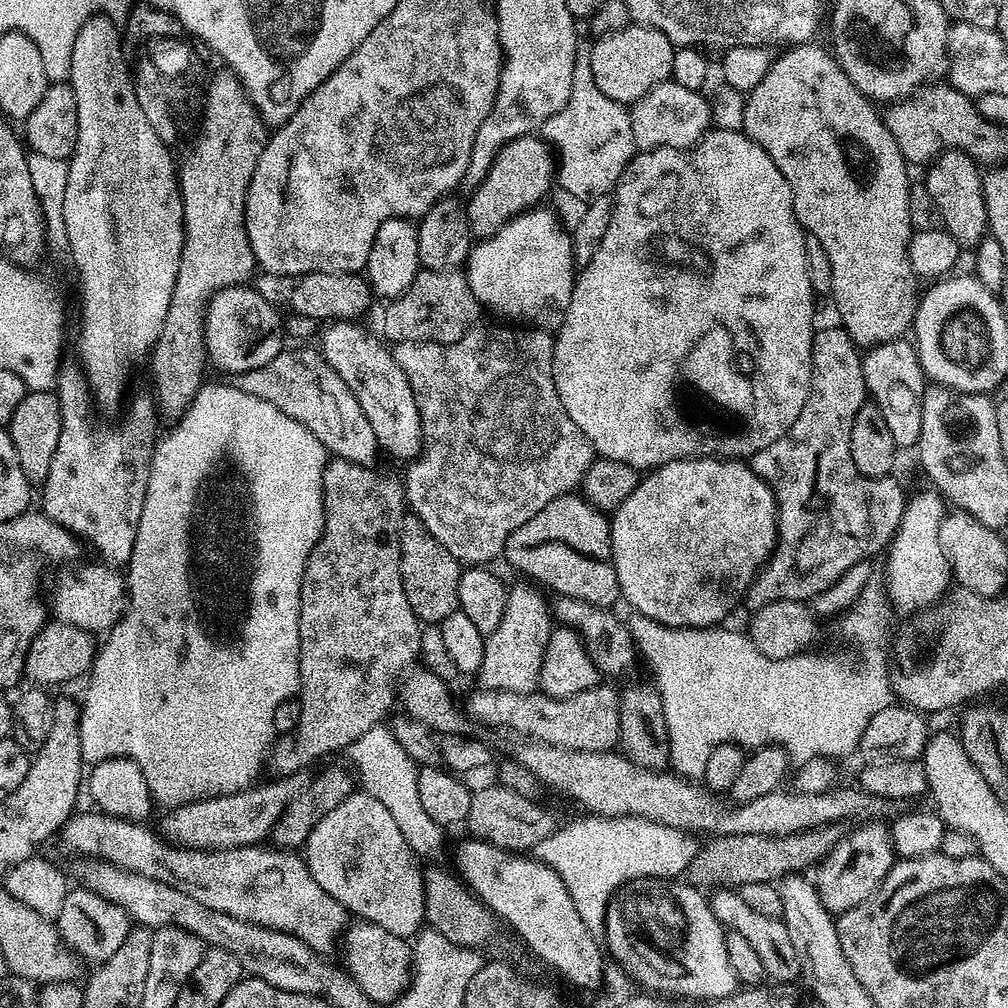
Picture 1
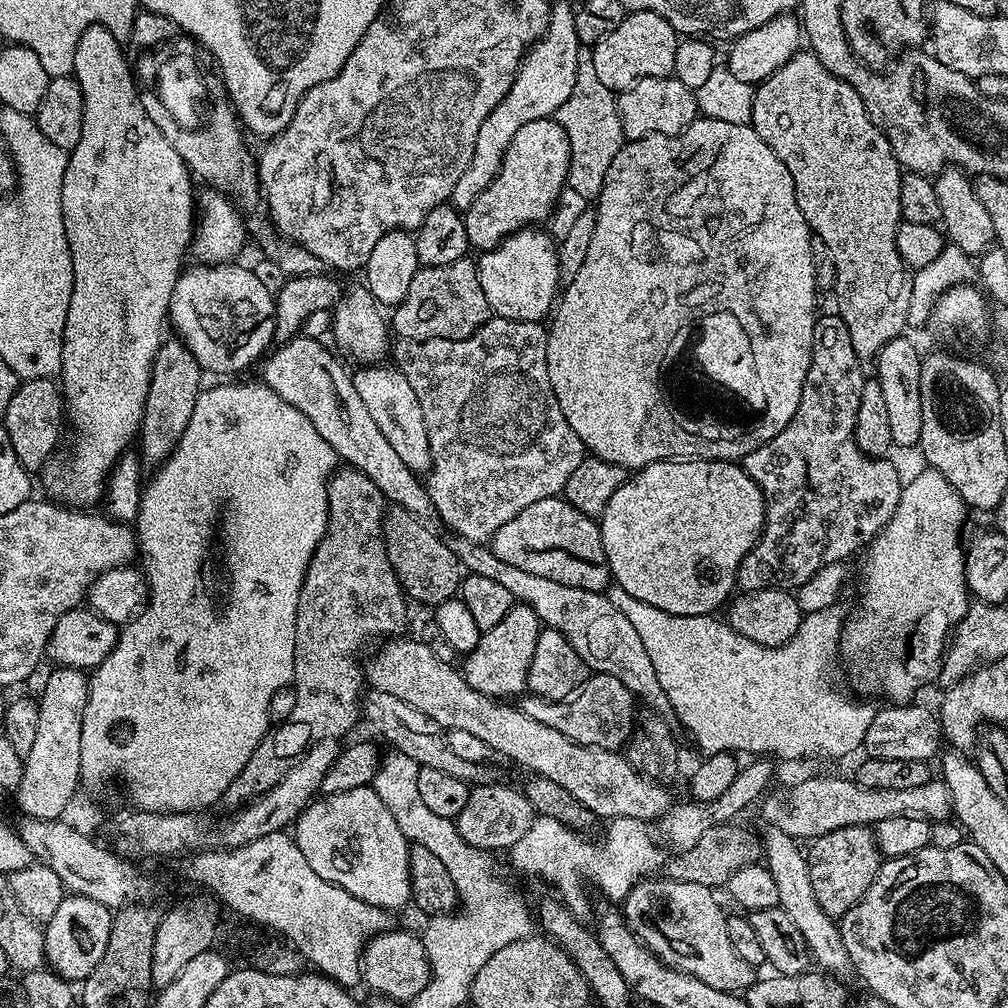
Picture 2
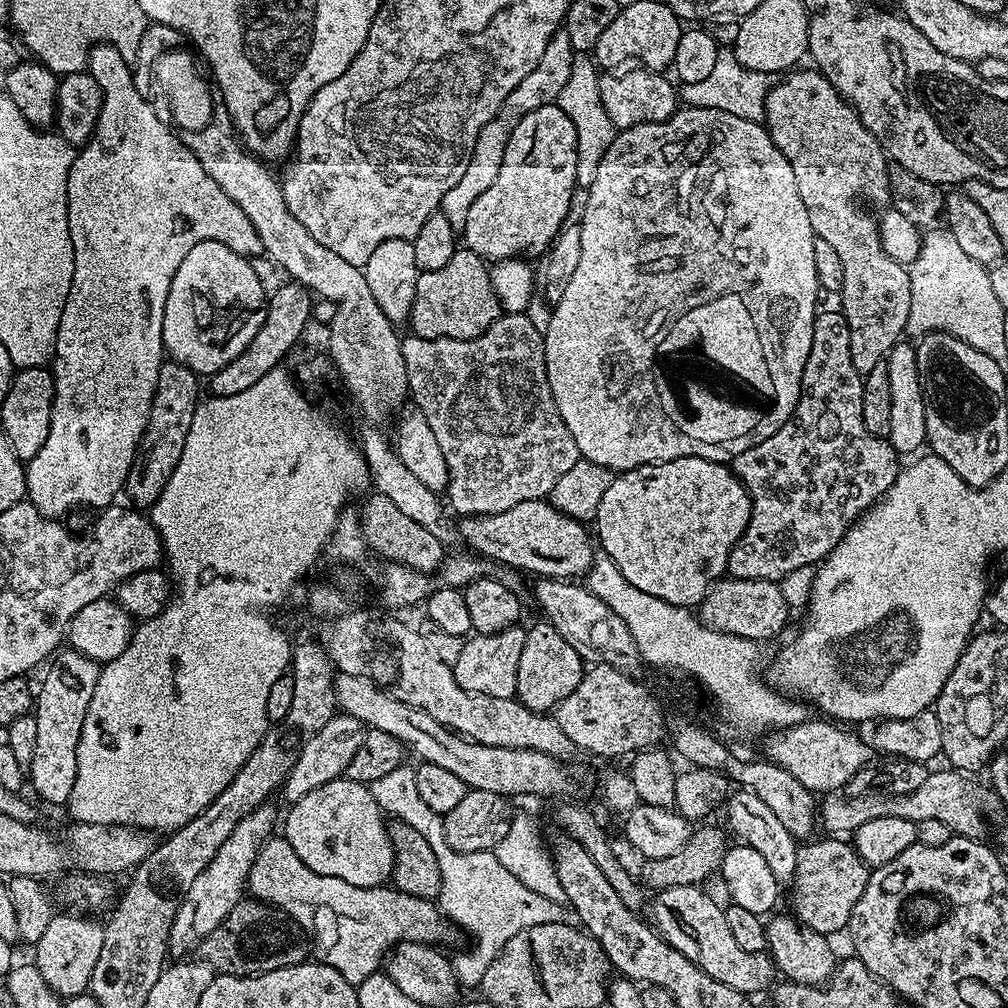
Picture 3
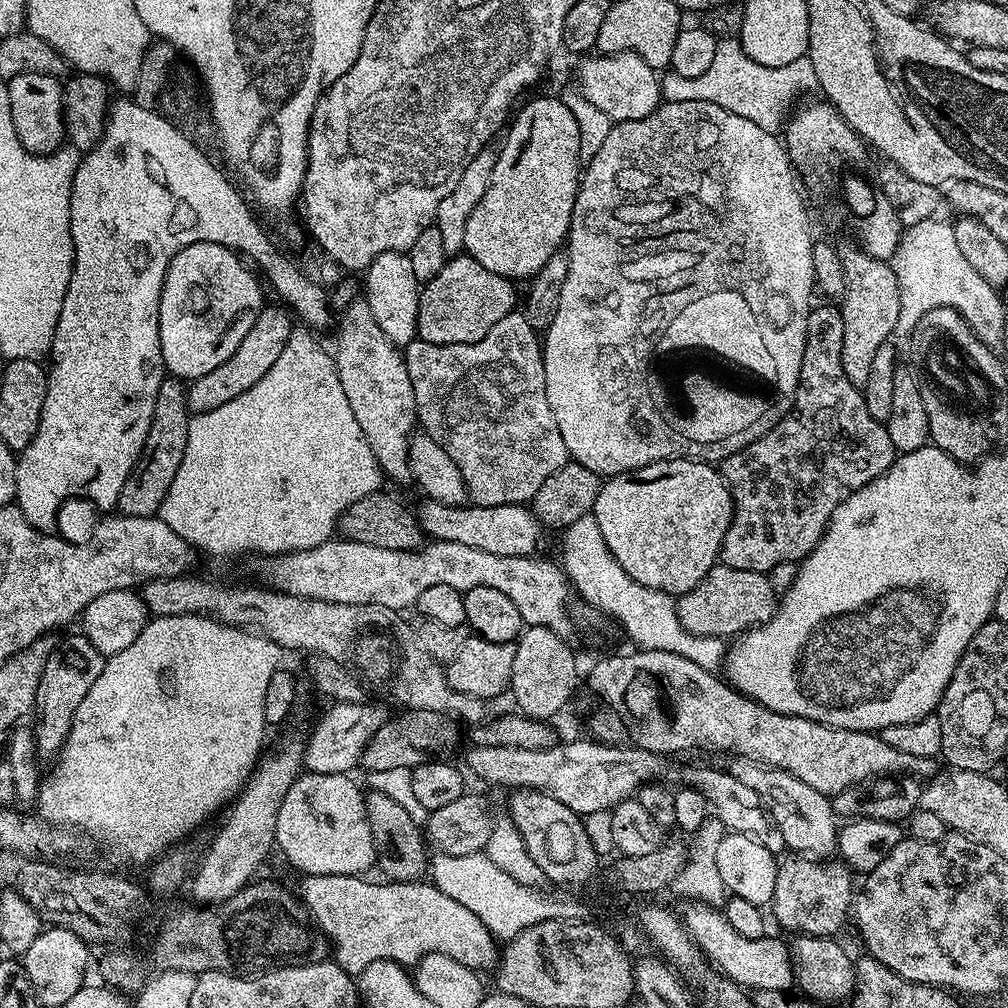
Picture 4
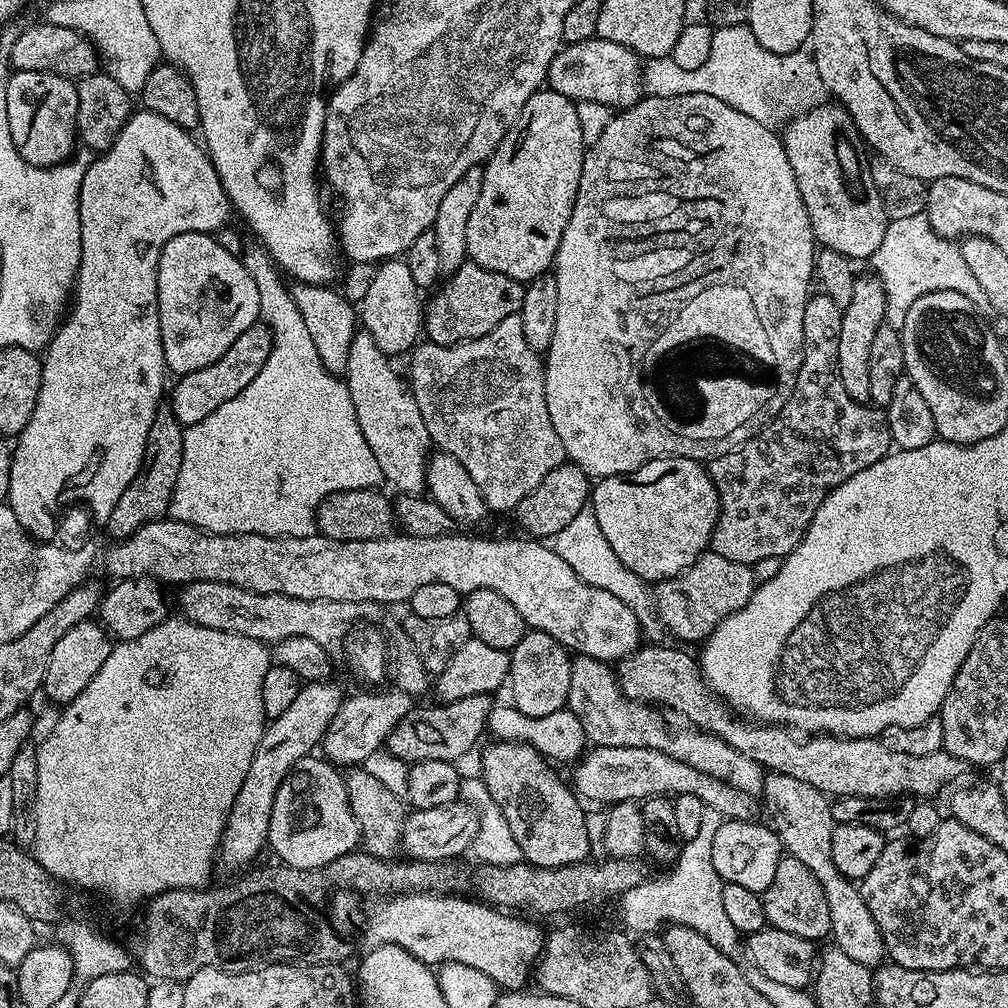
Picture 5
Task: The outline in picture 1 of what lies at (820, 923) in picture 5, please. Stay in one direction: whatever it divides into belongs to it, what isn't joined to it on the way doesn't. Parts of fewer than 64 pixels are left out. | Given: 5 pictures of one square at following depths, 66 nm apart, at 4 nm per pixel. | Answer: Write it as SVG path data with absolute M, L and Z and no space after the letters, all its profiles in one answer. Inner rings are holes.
M864 822L861 828L849 831L830 850L818 865L820 873L814 876L816 892L822 898L826 910L839 914L869 900L886 878L886 874L898 857L892 847L892 833L889 825L880 822Z

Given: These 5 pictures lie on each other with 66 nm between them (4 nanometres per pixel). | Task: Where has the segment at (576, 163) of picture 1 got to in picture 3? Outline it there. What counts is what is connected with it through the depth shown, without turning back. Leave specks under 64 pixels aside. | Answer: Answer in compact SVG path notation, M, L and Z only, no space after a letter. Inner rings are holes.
M573 55L570 79L562 88L562 94L558 94L554 102L564 111L566 118L574 122L574 134L578 134L579 179L584 182L591 181L592 175L596 173L598 162L606 154L614 135L610 114L606 114L606 106L602 106L601 79L598 65L591 55Z

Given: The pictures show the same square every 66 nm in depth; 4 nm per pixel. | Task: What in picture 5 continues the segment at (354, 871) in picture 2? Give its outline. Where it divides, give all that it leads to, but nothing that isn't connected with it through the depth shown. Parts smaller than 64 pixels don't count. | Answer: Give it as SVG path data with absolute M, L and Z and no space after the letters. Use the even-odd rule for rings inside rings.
M316 754L301 758L274 794L267 847L276 851L277 861L290 868L321 868L342 854L357 851L361 840L341 769Z

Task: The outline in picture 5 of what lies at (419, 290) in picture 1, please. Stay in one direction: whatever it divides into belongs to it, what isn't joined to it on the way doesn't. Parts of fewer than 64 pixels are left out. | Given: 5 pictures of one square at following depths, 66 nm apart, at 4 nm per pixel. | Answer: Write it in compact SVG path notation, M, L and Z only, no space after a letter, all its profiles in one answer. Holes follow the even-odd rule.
M465 262L453 276L447 277L431 293L432 301L427 301L423 309L424 323L422 332L431 343L434 344L461 344L474 338L482 338L498 326L498 322L503 322L505 318L517 315L522 306L525 285L514 278L506 278L506 274L498 274L494 270L486 270L482 266L471 262Z

